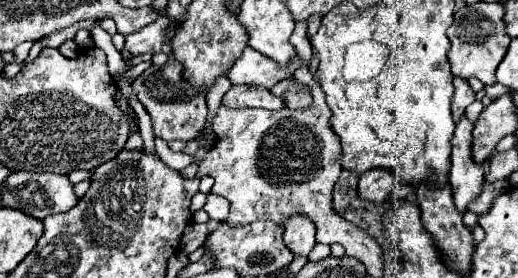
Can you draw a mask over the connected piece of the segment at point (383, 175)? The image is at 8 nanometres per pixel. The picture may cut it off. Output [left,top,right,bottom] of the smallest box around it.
[359,169,397,203]

